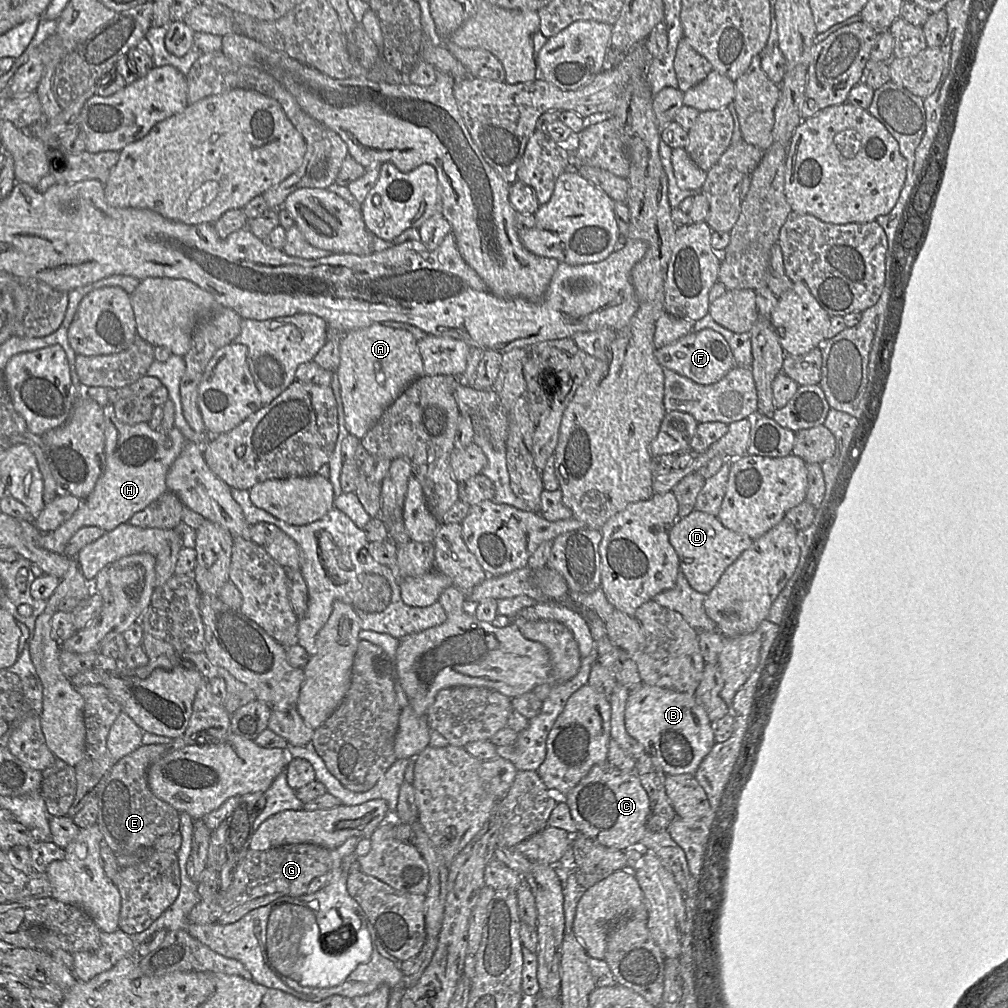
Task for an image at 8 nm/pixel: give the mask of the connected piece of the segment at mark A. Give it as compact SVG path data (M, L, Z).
M382 323L340 337L340 361L334 377L340 386L339 426L343 425L349 435L361 439L412 382L425 376L417 343L410 332Z

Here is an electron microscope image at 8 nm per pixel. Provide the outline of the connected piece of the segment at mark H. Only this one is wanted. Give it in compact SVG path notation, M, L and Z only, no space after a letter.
M110 403L103 407L105 426L104 469L93 490L74 514L57 529L41 533L39 544L51 552L64 554L70 538L82 527L97 526L112 531L167 492L166 475L187 440L176 427L164 432L151 429L148 422L128 425L114 415Z

